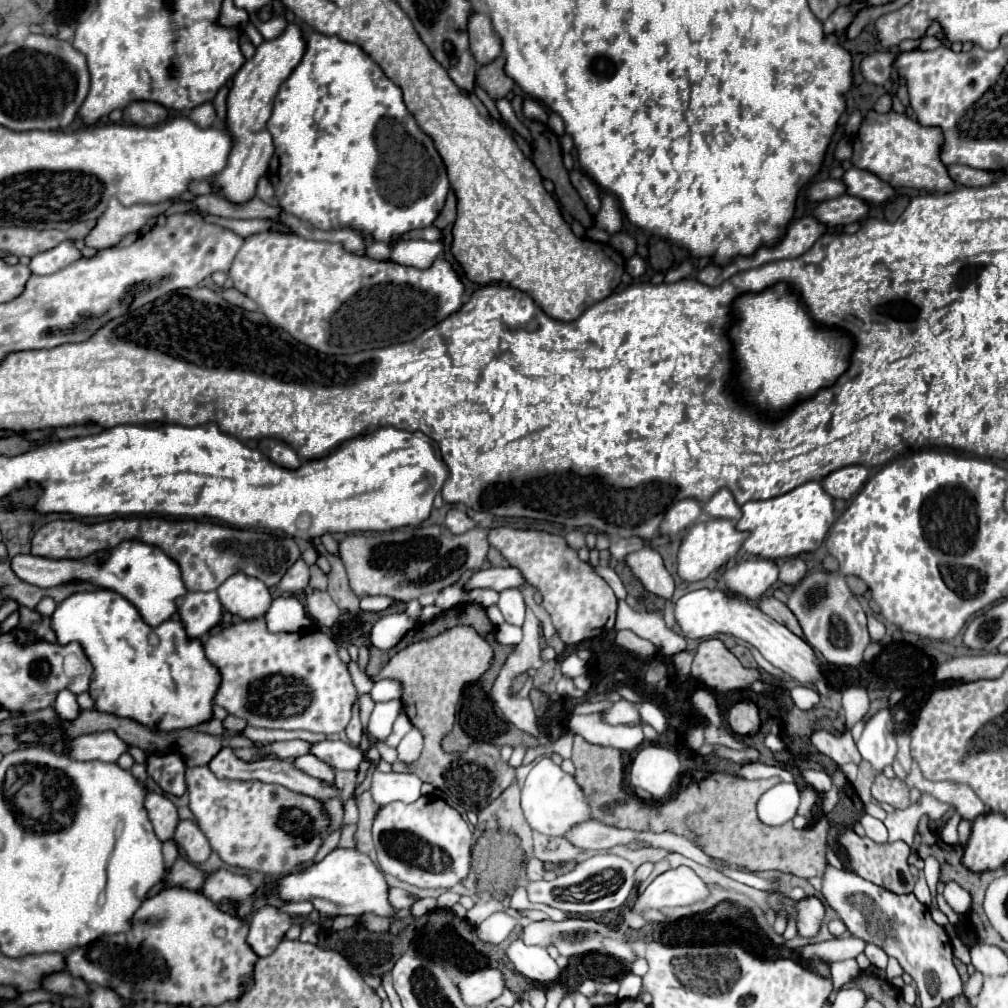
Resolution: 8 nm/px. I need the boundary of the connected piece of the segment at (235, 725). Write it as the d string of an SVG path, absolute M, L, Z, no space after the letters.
M228 716L228 718L224 720L224 728L226 728L228 732L242 732L246 726L248 726L248 722L242 720L242 718L238 718L238 716Z

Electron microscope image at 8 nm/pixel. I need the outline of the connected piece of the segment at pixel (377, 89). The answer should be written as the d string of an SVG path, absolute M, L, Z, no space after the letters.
M306 32L306 52L300 60L300 64L294 68L294 72L290 74L290 78L280 86L276 102L274 102L274 112L268 120L268 132L274 138L274 146L276 152L270 160L270 170L268 170L268 180L272 182L274 190L276 190L276 198L280 202L280 206L288 212L298 216L300 220L306 220L310 224L314 224L320 230L334 230L334 228L354 228L362 234L372 234L374 240L380 242L390 242L390 238L394 234L402 234L414 228L426 228L432 224L432 220L438 216L438 212L444 206L444 198L450 190L448 184L448 176L446 176L446 168L432 144L432 138L426 136L414 116L406 110L404 102L402 102L402 90L390 80L386 78L386 74L380 70L380 66L356 44L344 42L338 36L324 36L320 32Z

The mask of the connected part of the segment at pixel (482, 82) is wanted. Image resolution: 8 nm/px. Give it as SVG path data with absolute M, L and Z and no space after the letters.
M502 54L494 62L484 64L484 66L478 68L476 82L494 100L504 98L512 90L512 86L514 86L514 82L504 74L504 56Z

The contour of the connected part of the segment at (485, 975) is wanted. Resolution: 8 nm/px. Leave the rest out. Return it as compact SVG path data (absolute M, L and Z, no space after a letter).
M496 968L478 970L468 976L460 974L458 978L454 978L454 982L458 984L468 1006L486 1006L504 992L504 978Z

